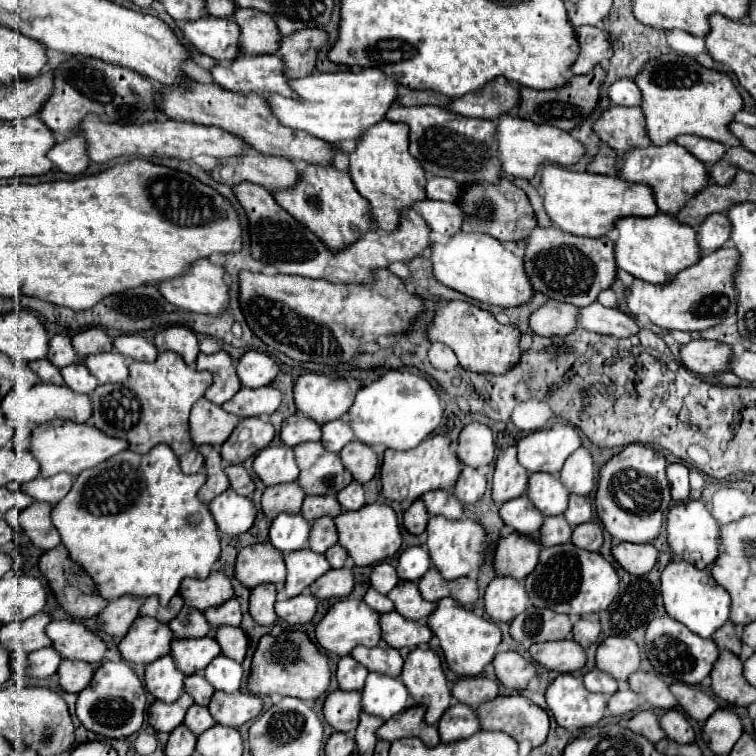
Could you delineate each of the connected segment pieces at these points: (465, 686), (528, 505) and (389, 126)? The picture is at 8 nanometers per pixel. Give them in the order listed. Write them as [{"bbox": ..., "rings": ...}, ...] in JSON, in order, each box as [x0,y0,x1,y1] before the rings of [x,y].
[{"bbox":[452,677,498,707],"rings":[[[462,677],[454,683],[452,695],[470,707],[478,707],[484,701],[498,697],[498,681],[486,677]]]},{"bbox":[500,493,544,537],"rings":[[[526,493],[504,503],[500,507],[500,517],[518,533],[530,537],[536,537],[540,533],[540,523],[544,523],[544,515],[540,515],[540,511],[532,507],[532,501],[528,499]]]},{"bbox":[348,119,426,231],"rings":[[[388,119],[366,129],[358,145],[348,153],[350,177],[358,193],[370,203],[370,219],[382,231],[394,231],[398,227],[398,211],[412,207],[414,201],[424,199],[426,175],[420,163],[408,153],[408,127],[404,123],[392,123]]]}]

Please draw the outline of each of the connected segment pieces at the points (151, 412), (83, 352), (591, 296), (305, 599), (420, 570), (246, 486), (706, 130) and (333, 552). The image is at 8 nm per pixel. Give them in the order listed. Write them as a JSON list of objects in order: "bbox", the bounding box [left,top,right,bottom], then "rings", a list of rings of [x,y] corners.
[{"bbox":[90,351,212,473],"rings":[[[164,351],[156,361],[132,361],[130,377],[124,383],[106,383],[96,387],[90,395],[92,399],[92,423],[110,437],[120,437],[130,443],[136,453],[148,453],[154,445],[166,443],[174,449],[180,459],[184,473],[198,473],[204,467],[204,457],[196,449],[190,437],[190,409],[204,397],[206,389],[212,385],[210,371],[198,371],[184,363],[174,351]]]},{"bbox":[72,327,114,357],"rings":[[[90,327],[90,329],[80,331],[78,335],[72,337],[72,345],[74,345],[74,349],[78,351],[80,357],[92,355],[92,353],[104,353],[104,351],[114,349],[112,337],[100,327]]]},{"bbox":[524,227,616,307],"rings":[[[534,227],[526,237],[524,269],[534,291],[554,297],[556,301],[586,307],[592,301],[596,301],[600,291],[610,289],[612,283],[616,281],[614,243],[608,237],[588,239],[564,233],[556,227]]]},{"bbox":[276,593,316,625],"rings":[[[300,593],[298,597],[292,597],[288,601],[278,601],[276,603],[276,613],[280,615],[282,621],[288,625],[302,625],[312,621],[316,613],[316,597],[310,593]]]},{"bbox":[398,547,430,581],"rings":[[[408,547],[398,557],[398,577],[404,581],[418,581],[430,569],[430,555],[424,547]]]},{"bbox":[224,463,254,497],"rings":[[[238,463],[238,465],[226,465],[224,471],[230,477],[230,487],[236,493],[240,493],[244,497],[248,497],[248,495],[254,493],[254,481],[252,481],[250,473],[246,471],[246,467],[242,463]]]},{"bbox":[634,53,742,147],"rings":[[[668,53],[648,61],[640,69],[640,75],[636,75],[634,83],[642,93],[640,109],[644,113],[646,133],[654,145],[666,145],[684,133],[708,137],[726,147],[738,145],[728,131],[728,123],[734,113],[742,109],[742,97],[728,75],[706,69],[688,55]]]},{"bbox":[324,545,348,569],"rings":[[[334,545],[334,547],[330,547],[324,555],[326,555],[328,563],[330,563],[334,569],[344,567],[344,563],[346,563],[346,559],[348,559],[348,553],[346,553],[346,549],[344,549],[342,545]]]}]

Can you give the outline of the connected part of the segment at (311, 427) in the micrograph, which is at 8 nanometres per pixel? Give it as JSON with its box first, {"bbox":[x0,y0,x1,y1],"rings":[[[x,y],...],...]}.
{"bbox":[280,413,322,447],"rings":[[[294,413],[292,417],[288,417],[282,423],[280,439],[284,445],[296,447],[296,445],[306,443],[306,441],[320,441],[320,437],[322,437],[320,425],[308,417],[300,415],[300,413]]]}

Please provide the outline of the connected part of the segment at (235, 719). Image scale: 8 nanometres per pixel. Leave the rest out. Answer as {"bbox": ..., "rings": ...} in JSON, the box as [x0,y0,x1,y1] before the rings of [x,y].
{"bbox":[208,691,262,727],"rings":[[[216,691],[208,705],[212,717],[220,725],[240,727],[252,719],[256,719],[262,711],[262,699],[252,693],[224,693]]]}

